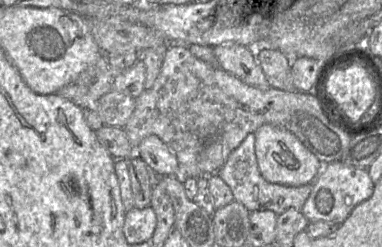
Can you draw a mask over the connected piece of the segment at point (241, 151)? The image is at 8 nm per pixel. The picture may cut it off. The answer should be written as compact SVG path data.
M249 133L242 143L231 152L217 175L229 186L234 200L241 203L249 212L270 210L280 215L289 208L301 211L312 190L312 183L292 187L266 181L259 171L254 133Z

